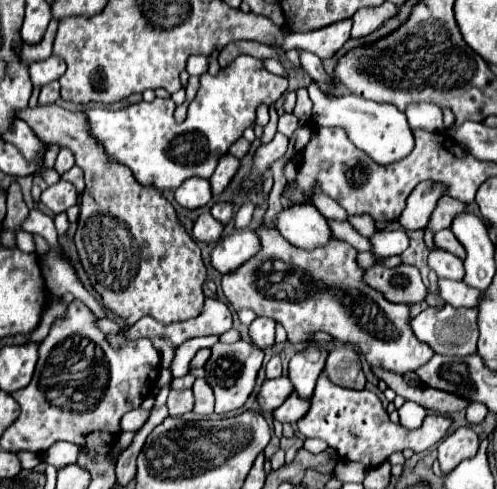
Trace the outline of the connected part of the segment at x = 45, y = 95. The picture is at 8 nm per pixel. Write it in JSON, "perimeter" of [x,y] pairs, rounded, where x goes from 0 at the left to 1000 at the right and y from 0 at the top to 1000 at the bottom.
{"perimeter":[[[105,166],[105,170],[97,170],[97,174],[89,174],[89,178],[85,178],[85,186],[80,186],[80,215],[109,211],[117,198],[121,198],[117,166]]]}

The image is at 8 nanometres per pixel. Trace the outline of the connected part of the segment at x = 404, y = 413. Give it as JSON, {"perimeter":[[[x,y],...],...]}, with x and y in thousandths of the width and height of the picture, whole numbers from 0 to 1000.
{"perimeter":[[[817,820],[805,840],[805,869],[813,869],[817,877],[841,877],[857,853],[857,836],[845,832],[841,824],[829,824],[829,820]]]}

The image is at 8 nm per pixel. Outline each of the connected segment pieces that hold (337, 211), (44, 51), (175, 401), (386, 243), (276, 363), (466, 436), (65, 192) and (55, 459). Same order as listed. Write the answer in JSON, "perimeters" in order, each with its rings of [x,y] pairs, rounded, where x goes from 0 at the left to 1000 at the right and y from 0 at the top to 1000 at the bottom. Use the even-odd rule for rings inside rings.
{"perimeters":[[[[642,387],[630,389],[628,415],[660,448],[688,450],[688,438],[700,438],[676,411]]],[[[107,37],[97,51],[97,63],[93,63],[93,72],[89,72],[85,88],[80,88],[80,92],[72,92],[72,100],[68,100],[72,121],[93,121],[97,112],[105,112],[105,88],[109,88],[109,76],[113,76],[115,59],[117,43]]],[[[386,796],[342,800],[334,828],[338,828],[342,853],[366,853],[370,845],[386,840],[386,832],[390,832],[390,804],[386,804]]],[[[757,472],[744,485],[748,521],[757,534],[773,534],[789,521],[809,521],[821,505],[821,485],[813,472]]],[[[551,726],[551,730],[539,738],[539,746],[535,746],[535,771],[539,771],[539,775],[555,775],[555,771],[563,771],[563,767],[567,767],[567,742],[563,742],[563,730]]],[[[922,873],[881,910],[885,955],[918,955],[926,943],[950,939],[962,926],[962,910],[962,885],[950,873]]],[[[117,370],[113,378],[85,391],[80,411],[105,431],[105,440],[117,440],[117,436],[129,436],[137,423],[153,419],[157,403],[153,403],[149,378],[141,378],[137,370]]],[[[109,906],[93,926],[89,926],[89,939],[97,951],[109,951],[113,959],[121,955],[133,955],[137,947],[149,947],[157,935],[157,914],[145,910],[145,906]]]]}

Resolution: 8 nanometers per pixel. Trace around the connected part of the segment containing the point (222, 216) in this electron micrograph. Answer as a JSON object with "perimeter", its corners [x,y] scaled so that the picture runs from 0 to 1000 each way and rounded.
{"perimeter":[[[435,415],[423,436],[431,440],[431,448],[439,448],[447,460],[455,460],[471,440],[471,423],[463,415]]]}

